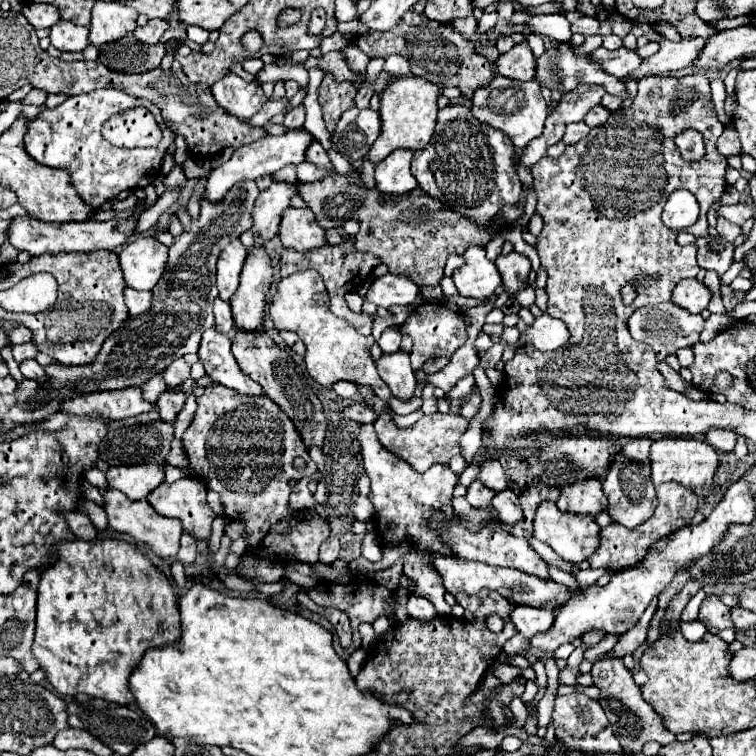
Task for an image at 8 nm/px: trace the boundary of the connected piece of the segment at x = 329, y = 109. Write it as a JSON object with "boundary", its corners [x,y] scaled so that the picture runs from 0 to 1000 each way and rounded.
{"boundary":[[[434,95],[429,98],[429,106],[421,116],[421,135],[426,140],[426,151],[429,151],[434,175],[442,175],[450,153],[458,146],[471,140],[468,127],[471,127],[471,116],[463,114],[463,108],[447,108]]]}

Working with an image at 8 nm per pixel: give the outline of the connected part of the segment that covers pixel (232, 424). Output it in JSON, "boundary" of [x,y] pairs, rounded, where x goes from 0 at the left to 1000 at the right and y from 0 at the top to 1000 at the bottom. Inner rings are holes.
{"boundary":[[[291,508],[278,511],[262,526],[262,542],[241,577],[241,587],[251,611],[251,616],[241,619],[241,627],[262,632],[275,648],[288,651],[302,685],[325,690],[325,717],[333,733],[357,741],[421,741],[421,725],[437,706],[434,690],[423,685],[423,690],[392,693],[389,683],[394,677],[381,675],[381,635],[413,630],[418,614],[407,603],[407,593],[386,556],[368,534],[354,524],[325,524]],[[389,603],[405,608],[399,624],[386,616]]]}

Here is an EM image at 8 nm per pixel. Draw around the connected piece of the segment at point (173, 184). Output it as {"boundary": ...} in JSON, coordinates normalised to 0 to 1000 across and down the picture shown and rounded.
{"boundary":[[[230,220],[228,228],[222,230],[222,235],[217,242],[220,250],[242,250],[246,246],[246,235],[243,235],[243,225],[238,220]]]}

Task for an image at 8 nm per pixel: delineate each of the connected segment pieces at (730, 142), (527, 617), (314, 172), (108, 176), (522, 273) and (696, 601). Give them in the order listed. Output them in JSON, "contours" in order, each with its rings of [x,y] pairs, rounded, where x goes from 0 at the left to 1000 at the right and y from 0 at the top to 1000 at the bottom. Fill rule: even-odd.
{"contours":[[[[960,167],[955,180],[950,183],[950,201],[958,206],[968,206],[968,204],[979,204],[979,183],[976,183],[976,172],[971,172],[971,167]]],[[[685,799],[685,802],[680,802],[680,807],[675,812],[675,820],[680,823],[680,828],[688,839],[701,844],[709,836],[725,833],[730,828],[733,810],[712,807],[712,804],[704,804],[704,802],[696,802],[696,799]]],[[[397,214],[392,225],[394,225],[397,241],[418,241],[418,238],[426,238],[429,233],[434,233],[434,228],[429,222],[421,222],[418,217],[410,217],[410,214]]],[[[128,118],[122,119],[119,124],[93,127],[85,138],[69,146],[58,146],[53,153],[48,153],[32,180],[34,201],[45,206],[45,212],[50,212],[53,217],[90,225],[95,230],[95,243],[103,259],[116,272],[124,272],[124,275],[132,275],[140,265],[151,262],[161,251],[193,249],[196,243],[201,243],[212,230],[214,209],[228,188],[230,188],[230,175],[222,169],[222,164],[212,153],[212,146],[201,135],[183,132],[153,118]],[[172,140],[193,140],[201,146],[217,177],[217,185],[212,185],[209,193],[169,198],[169,196],[148,193],[143,185],[138,185],[132,175],[135,164],[146,153],[164,148]]],[[[661,336],[656,341],[656,354],[664,365],[664,378],[669,386],[685,386],[698,378],[698,362],[704,357],[704,349],[693,336]]],[[[923,780],[923,783],[915,788],[915,796],[910,796],[907,804],[902,807],[902,820],[905,820],[905,823],[915,823],[915,820],[923,817],[923,804],[926,804],[926,799],[929,799],[931,791],[934,791],[931,780]]]]}

